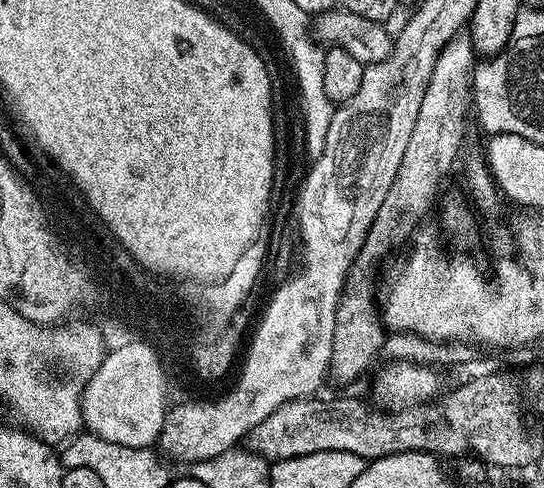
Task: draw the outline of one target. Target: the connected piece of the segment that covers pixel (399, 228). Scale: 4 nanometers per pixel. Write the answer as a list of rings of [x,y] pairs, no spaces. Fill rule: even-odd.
[[[466,32],[449,39],[439,51],[429,87],[425,87],[425,99],[421,99],[421,111],[417,111],[417,124],[405,147],[401,167],[397,167],[397,179],[393,179],[393,187],[389,187],[389,195],[385,195],[385,203],[381,203],[381,211],[377,211],[373,227],[369,227],[359,257],[351,266],[343,293],[339,296],[333,331],[332,378],[336,377],[339,381],[357,380],[383,349],[385,326],[377,312],[377,293],[375,297],[371,268],[378,263],[379,257],[387,257],[398,245],[408,244],[409,238],[416,232],[415,224],[431,205],[431,196],[438,191],[443,176],[454,167],[459,148],[463,145],[463,131],[467,127],[465,113],[469,111],[476,64],[475,44]]]

